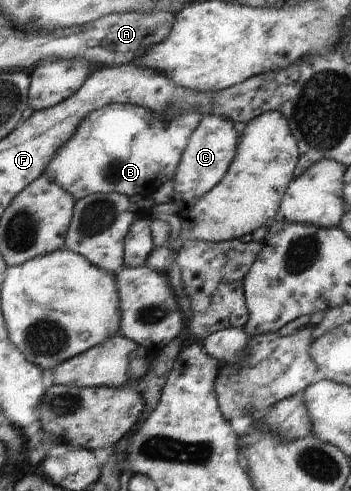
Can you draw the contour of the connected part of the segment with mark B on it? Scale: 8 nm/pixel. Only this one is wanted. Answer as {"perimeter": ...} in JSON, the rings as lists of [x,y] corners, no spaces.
{"perimeter":[[[111,104],[97,108],[90,111],[77,124],[73,135],[55,150],[46,163],[44,174],[69,192],[75,200],[111,192],[125,194],[130,198],[132,195],[150,197],[161,184],[173,179],[189,134],[193,133],[202,117],[200,110],[190,110],[167,122],[160,114],[154,114],[134,104]]]}

